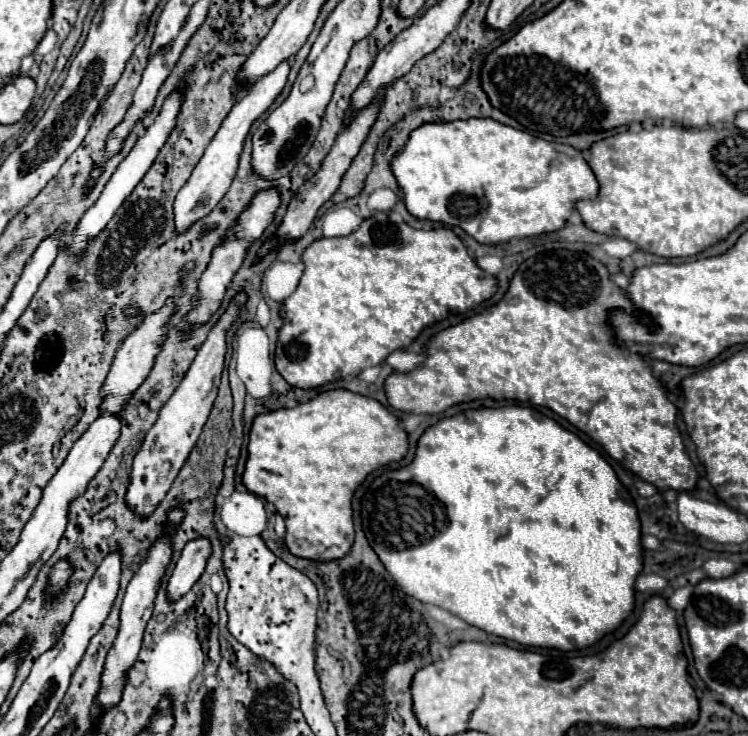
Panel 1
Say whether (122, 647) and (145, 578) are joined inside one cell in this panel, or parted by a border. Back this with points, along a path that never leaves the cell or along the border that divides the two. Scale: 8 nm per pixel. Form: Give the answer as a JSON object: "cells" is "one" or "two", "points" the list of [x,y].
{"cells":"one","points":[[131,606]]}

